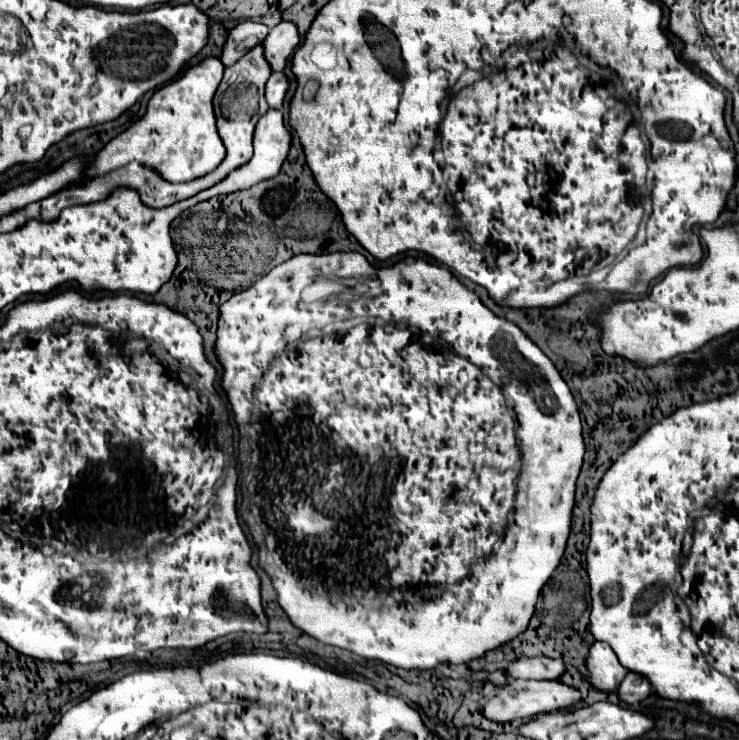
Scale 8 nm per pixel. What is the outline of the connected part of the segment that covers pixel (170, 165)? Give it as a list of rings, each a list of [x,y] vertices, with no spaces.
[[[208,57],[198,65],[188,67],[178,79],[160,87],[152,95],[146,115],[138,119],[130,129],[106,143],[104,149],[84,165],[84,179],[78,179],[76,183],[80,185],[84,181],[90,181],[92,177],[100,177],[132,161],[148,169],[156,169],[160,177],[170,183],[186,183],[216,169],[226,155],[224,143],[216,131],[212,107],[212,97],[222,81],[222,73],[224,65],[220,63],[220,59]]]

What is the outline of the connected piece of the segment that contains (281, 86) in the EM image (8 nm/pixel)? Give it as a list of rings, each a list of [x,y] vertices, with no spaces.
[[[272,73],[266,85],[266,101],[272,109],[282,109],[282,101],[288,89],[288,79],[284,73]]]

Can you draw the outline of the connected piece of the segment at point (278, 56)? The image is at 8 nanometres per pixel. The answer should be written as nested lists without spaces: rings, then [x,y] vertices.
[[[278,23],[274,29],[270,29],[268,37],[262,41],[264,45],[264,59],[268,61],[272,71],[282,71],[292,57],[294,49],[300,43],[300,35],[294,23]]]

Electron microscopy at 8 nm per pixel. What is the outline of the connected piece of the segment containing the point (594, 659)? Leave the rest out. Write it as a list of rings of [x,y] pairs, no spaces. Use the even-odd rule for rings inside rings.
[[[596,641],[586,657],[586,669],[582,671],[582,677],[588,685],[592,685],[598,691],[614,691],[616,685],[624,679],[628,671],[618,663],[616,655],[606,643]]]

